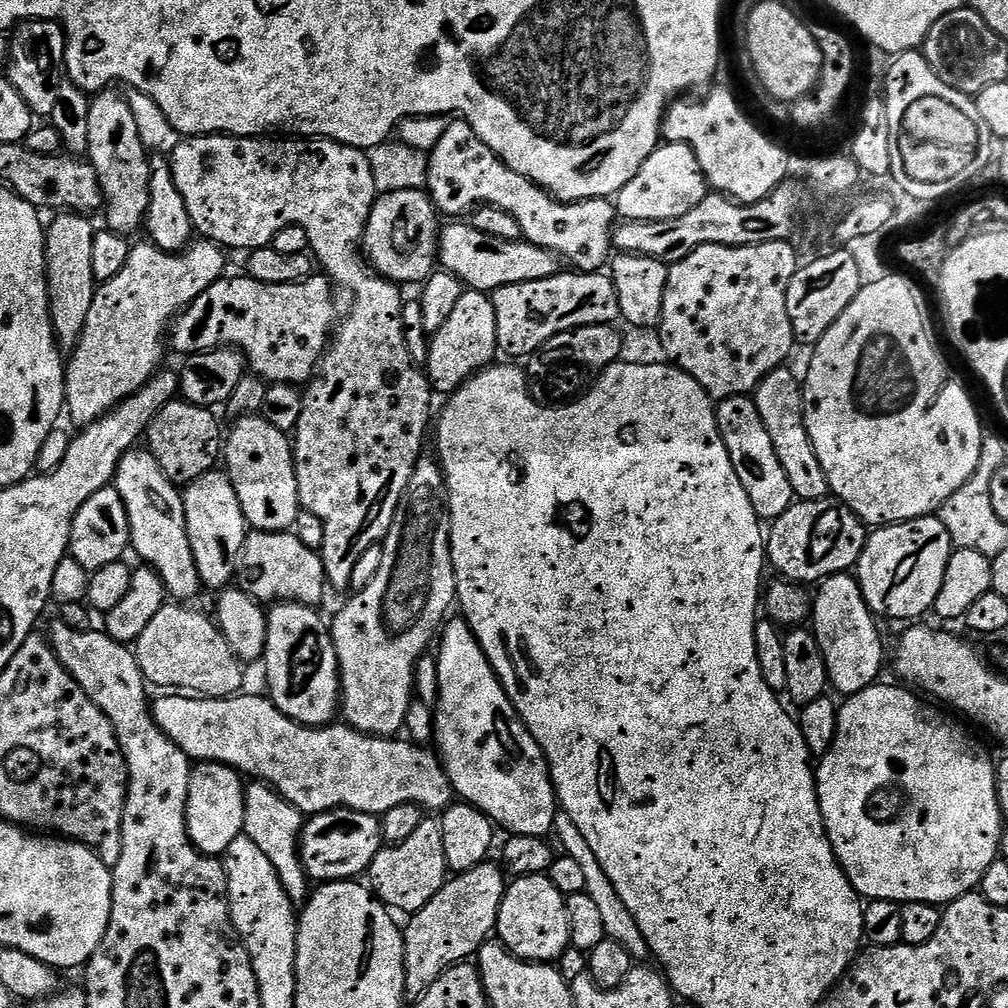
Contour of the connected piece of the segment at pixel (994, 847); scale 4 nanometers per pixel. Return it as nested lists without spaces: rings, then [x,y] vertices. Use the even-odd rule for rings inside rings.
[[[877,682],[866,690],[855,692],[839,705],[838,730],[834,734],[834,742],[825,756],[819,757],[815,765],[816,793],[820,799],[820,809],[824,819],[824,828],[828,832],[828,841],[840,863],[848,881],[856,888],[856,893],[865,901],[892,900],[894,903],[926,902],[937,906],[947,906],[959,896],[981,887],[981,880],[987,868],[998,859],[996,852],[1000,848],[1000,819],[1002,813],[998,806],[996,793],[996,764],[980,748],[975,748],[964,737],[964,732],[952,720],[947,720],[939,707],[931,703],[923,704],[921,697],[907,687],[895,688],[892,684]]]

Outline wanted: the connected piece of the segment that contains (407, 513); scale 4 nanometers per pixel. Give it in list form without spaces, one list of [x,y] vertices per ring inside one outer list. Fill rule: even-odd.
[[[435,459],[416,461],[416,469],[410,474],[406,490],[396,507],[388,537],[382,542],[378,570],[370,583],[351,598],[353,600],[330,620],[332,641],[340,663],[342,716],[360,732],[392,738],[399,733],[396,731],[404,728],[408,707],[414,699],[412,687],[416,684],[416,663],[427,650],[428,643],[431,640],[433,643],[442,621],[449,615],[448,607],[457,603],[456,575],[448,533],[448,493],[444,486],[444,473]]]

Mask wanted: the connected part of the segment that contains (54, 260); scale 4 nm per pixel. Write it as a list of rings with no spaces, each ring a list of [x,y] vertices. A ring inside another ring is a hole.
[[[60,214],[46,228],[46,255],[48,258],[48,313],[52,315],[52,331],[59,347],[75,349],[84,332],[90,306],[96,297],[98,282],[94,278],[94,254],[90,251],[94,227],[91,219],[80,214]]]

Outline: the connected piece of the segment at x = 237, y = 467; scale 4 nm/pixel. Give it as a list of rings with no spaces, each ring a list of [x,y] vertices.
[[[259,414],[241,416],[235,423],[232,433],[229,436],[227,433],[222,456],[225,461],[228,459],[226,471],[238,494],[245,521],[258,532],[287,532],[295,525],[301,510],[293,441],[285,432],[278,430],[278,426],[270,426],[270,422],[266,422]]]

